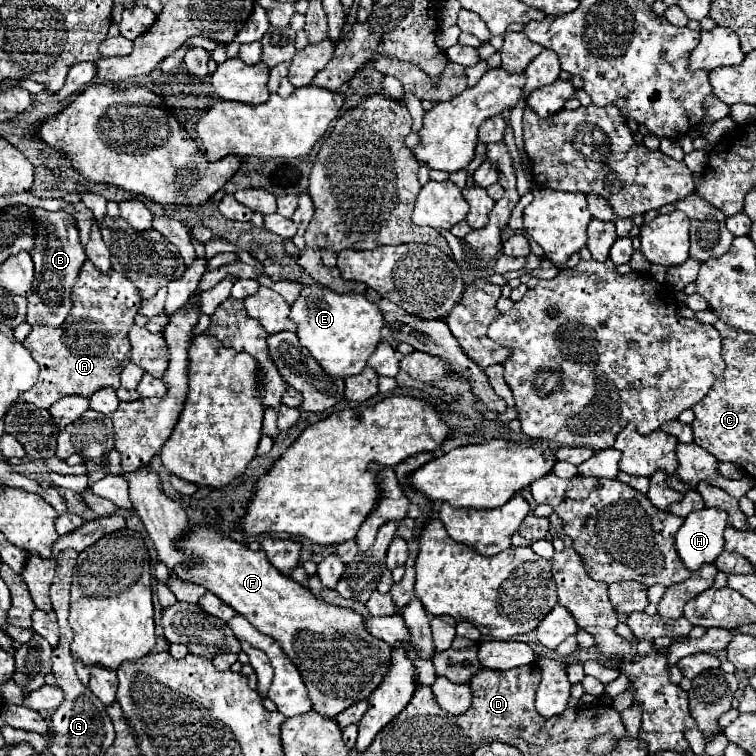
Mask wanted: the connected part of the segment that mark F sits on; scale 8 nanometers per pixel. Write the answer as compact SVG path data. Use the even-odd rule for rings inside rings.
M205 526L191 528L177 546L189 556L199 556L203 564L191 570L187 570L187 566L177 566L175 572L183 580L205 586L237 614L243 614L259 632L275 638L301 672L313 708L319 714L337 716L351 704L367 700L385 678L393 648L367 632L365 618L353 608L335 606L313 596L311 590L281 574L267 560L263 550L255 552L245 548L245 544Z

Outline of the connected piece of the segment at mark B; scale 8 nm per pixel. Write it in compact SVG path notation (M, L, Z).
M33 208L33 216L39 224L37 228L37 242L31 250L33 262L35 262L35 280L33 280L33 294L27 298L27 322L31 326L59 326L73 308L71 302L71 290L77 282L77 274L81 272L81 266L85 264L87 256L83 246L79 244L79 232L69 222L69 216L65 212L45 212L41 208Z

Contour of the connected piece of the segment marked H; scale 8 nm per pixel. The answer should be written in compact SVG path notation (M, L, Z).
M701 508L685 518L675 536L675 548L687 570L695 572L705 562L717 560L723 552L725 526L727 514L719 508Z

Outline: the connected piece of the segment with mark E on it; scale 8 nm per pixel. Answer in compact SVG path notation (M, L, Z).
M305 284L291 306L289 318L297 324L297 336L301 344L329 376L347 378L359 374L367 366L369 356L381 340L381 312L373 302L357 292L337 294L319 284Z

